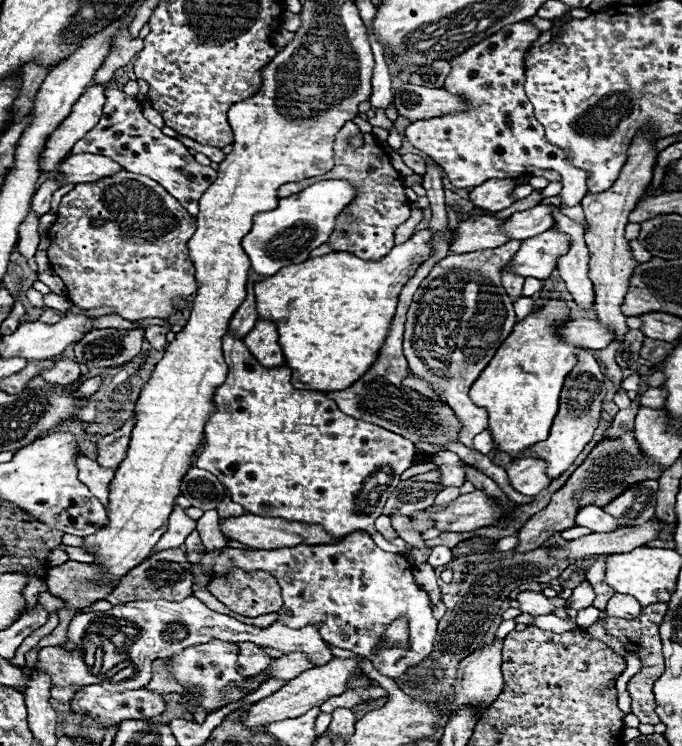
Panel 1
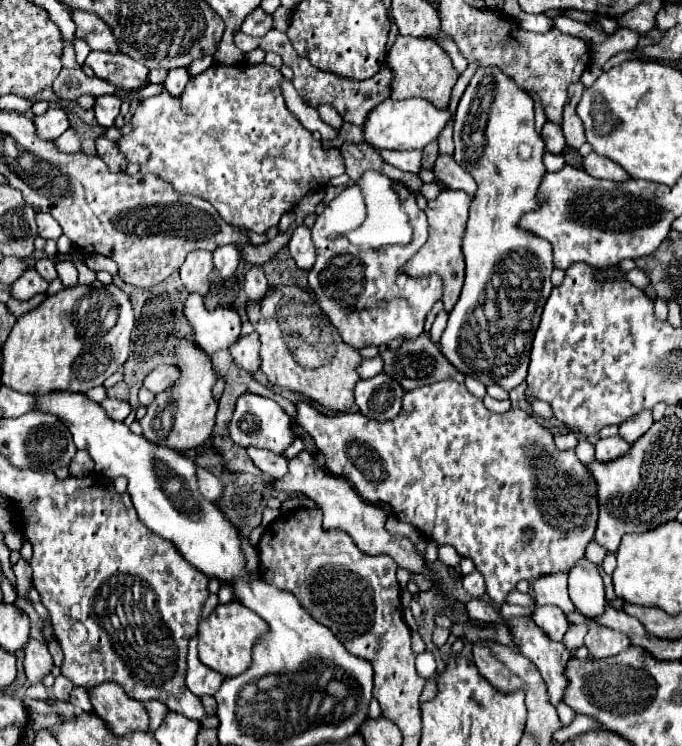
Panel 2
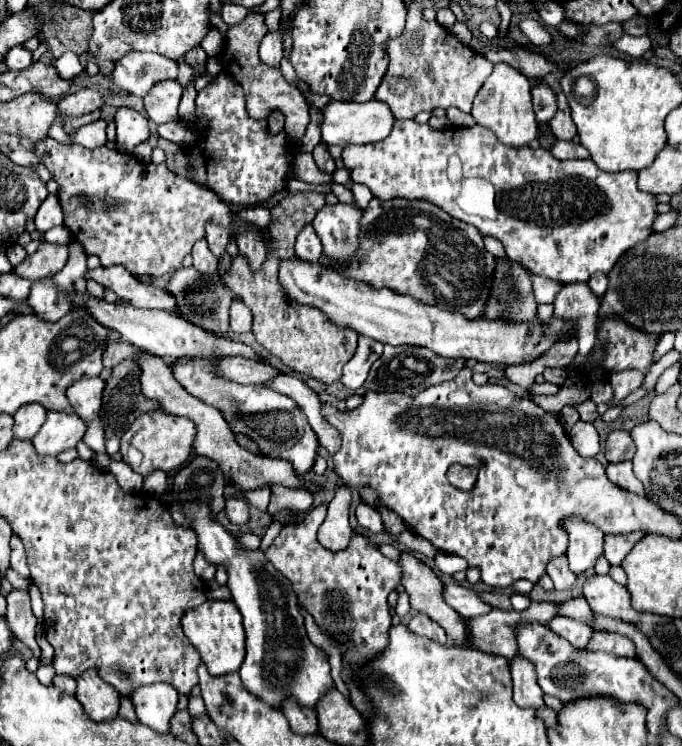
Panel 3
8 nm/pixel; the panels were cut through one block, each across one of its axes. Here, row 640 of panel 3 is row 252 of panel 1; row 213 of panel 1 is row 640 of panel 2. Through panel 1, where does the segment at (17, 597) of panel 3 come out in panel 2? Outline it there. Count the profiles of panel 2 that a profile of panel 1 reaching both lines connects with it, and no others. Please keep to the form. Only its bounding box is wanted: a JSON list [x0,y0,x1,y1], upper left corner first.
[24,640,54,684]

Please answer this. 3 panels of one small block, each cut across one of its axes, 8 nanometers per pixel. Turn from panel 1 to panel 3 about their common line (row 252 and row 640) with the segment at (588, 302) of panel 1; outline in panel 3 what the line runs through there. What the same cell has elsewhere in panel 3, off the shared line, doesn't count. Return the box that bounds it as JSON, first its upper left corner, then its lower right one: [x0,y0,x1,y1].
[550,616,592,648]

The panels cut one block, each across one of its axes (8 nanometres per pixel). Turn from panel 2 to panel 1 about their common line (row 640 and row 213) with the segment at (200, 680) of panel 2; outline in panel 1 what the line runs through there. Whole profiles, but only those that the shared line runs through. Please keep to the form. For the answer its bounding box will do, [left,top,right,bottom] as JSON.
[70,88,216,216]

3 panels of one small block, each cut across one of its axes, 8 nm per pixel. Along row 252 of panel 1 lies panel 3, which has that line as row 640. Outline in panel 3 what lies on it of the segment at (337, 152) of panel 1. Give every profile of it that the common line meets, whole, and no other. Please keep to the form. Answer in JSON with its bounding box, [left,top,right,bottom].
[266,506,400,716]

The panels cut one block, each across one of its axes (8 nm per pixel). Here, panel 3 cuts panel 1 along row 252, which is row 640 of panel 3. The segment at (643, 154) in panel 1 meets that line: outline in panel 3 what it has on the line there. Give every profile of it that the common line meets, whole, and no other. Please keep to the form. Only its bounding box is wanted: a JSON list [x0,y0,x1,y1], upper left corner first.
[588,632,636,658]

